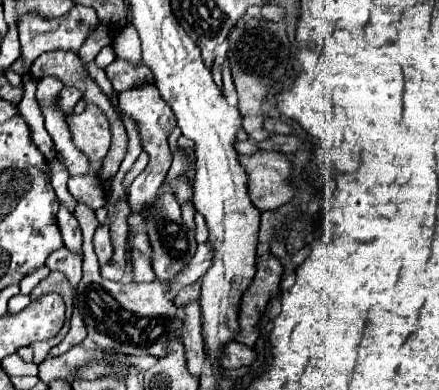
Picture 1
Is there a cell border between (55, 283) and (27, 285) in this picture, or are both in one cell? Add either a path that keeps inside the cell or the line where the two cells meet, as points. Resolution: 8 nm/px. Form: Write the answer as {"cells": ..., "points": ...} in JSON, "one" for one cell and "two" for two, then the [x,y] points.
{"cells":"two","points":[[30,295],[31,291],[43,279],[49,276],[50,271]]}

